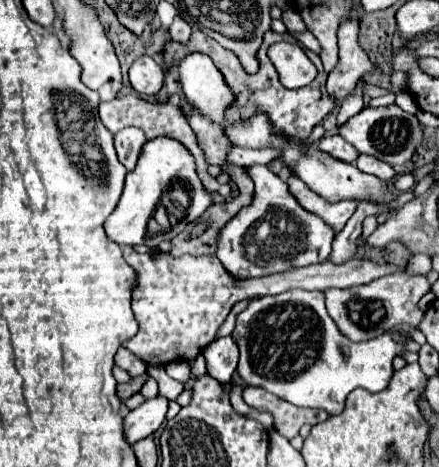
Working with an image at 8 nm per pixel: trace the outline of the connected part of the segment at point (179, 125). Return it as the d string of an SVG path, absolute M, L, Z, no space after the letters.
M126 95L126 97L116 97L116 99L108 101L108 103L100 103L98 115L100 115L104 127L106 127L110 133L118 133L120 129L132 125L132 127L142 129L144 135L146 135L146 139L154 139L154 137L158 137L158 135L170 135L172 139L182 141L182 143L190 149L190 153L194 155L194 159L196 159L196 163L198 163L198 177L202 179L202 183L204 183L210 191L220 191L220 189L222 189L222 185L216 185L216 179L208 173L210 165L208 165L208 161L206 161L206 157L204 157L202 147L198 145L198 139L196 139L192 127L188 125L186 115L180 111L180 107L170 105L170 103L148 103L148 101L140 99L140 97Z

